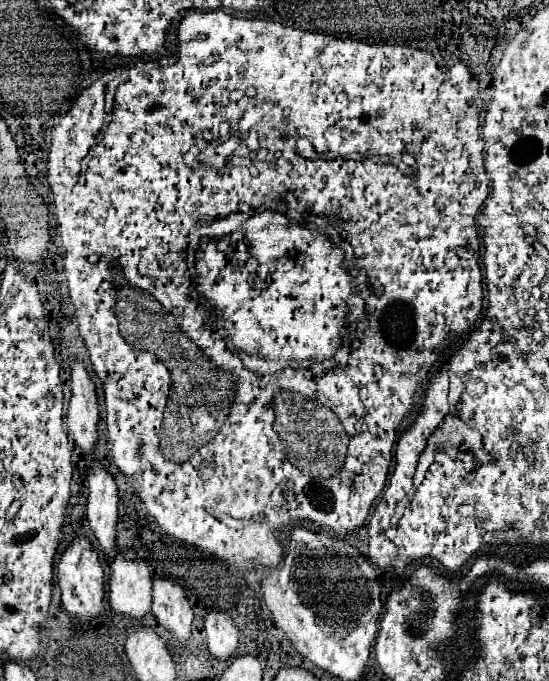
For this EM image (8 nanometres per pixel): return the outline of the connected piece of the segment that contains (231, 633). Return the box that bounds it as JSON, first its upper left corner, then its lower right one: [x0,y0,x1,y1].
[205,611,239,665]

